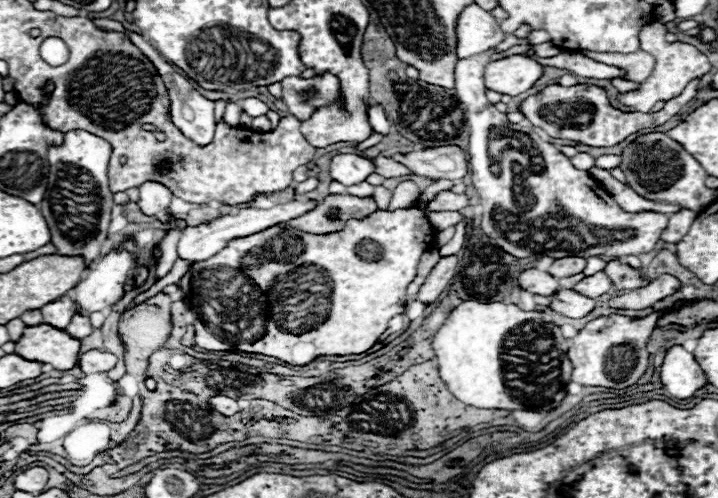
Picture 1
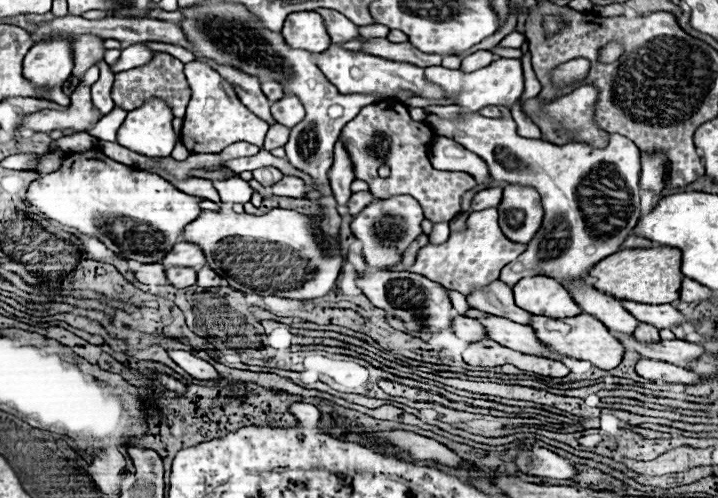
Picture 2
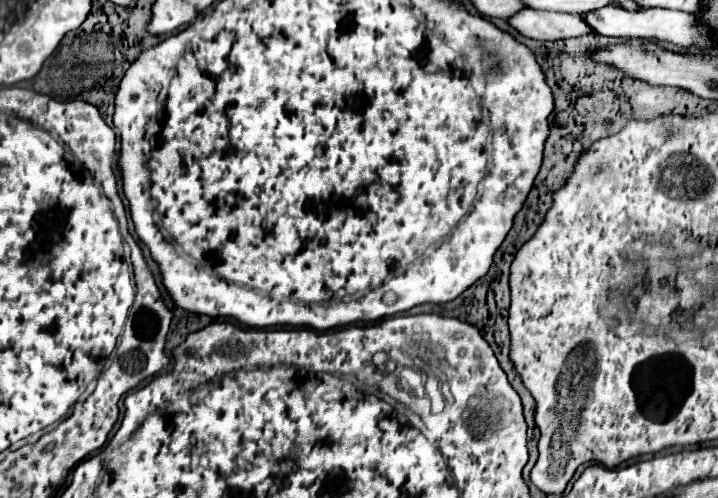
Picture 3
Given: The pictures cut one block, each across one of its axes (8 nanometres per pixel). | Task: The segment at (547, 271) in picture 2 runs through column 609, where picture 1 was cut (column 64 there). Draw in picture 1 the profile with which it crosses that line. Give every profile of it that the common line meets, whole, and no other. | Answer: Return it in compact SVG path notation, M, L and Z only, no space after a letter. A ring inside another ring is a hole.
M70 130L64 134L60 148L48 148L48 190L38 204L52 236L56 254L84 256L86 266L100 256L100 246L108 240L108 226L112 220L114 194L108 186L110 144L86 130Z

